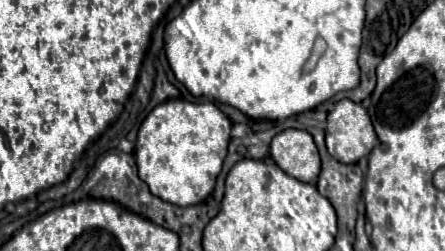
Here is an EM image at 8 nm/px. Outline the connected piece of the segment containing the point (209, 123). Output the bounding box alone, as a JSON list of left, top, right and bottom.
[135,100,231,206]

